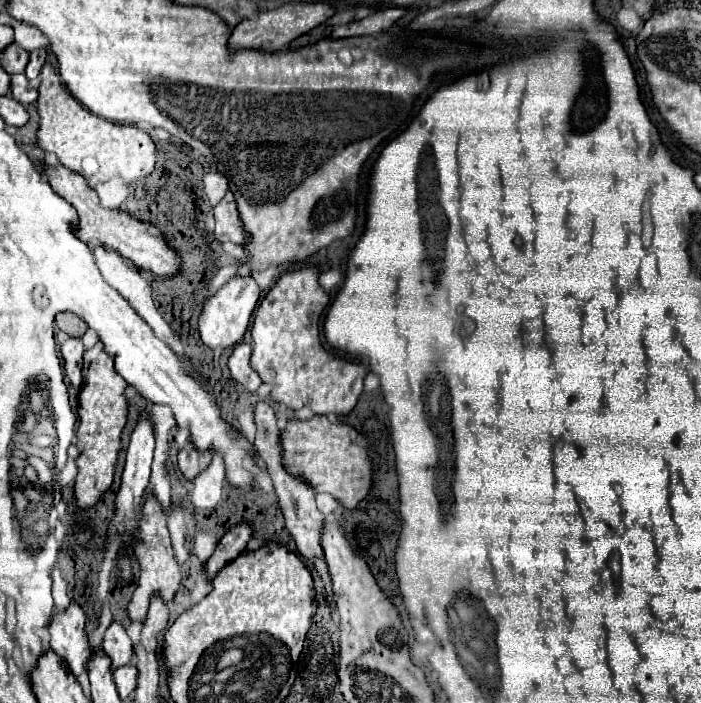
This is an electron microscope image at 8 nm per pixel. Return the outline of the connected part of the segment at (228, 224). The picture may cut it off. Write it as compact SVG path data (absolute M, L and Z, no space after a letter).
M231 192L225 194L225 198L213 208L213 216L215 216L215 238L219 242L235 242L235 244L243 244L245 242L245 234L243 234L243 226L239 222L239 214L235 210L235 198Z

